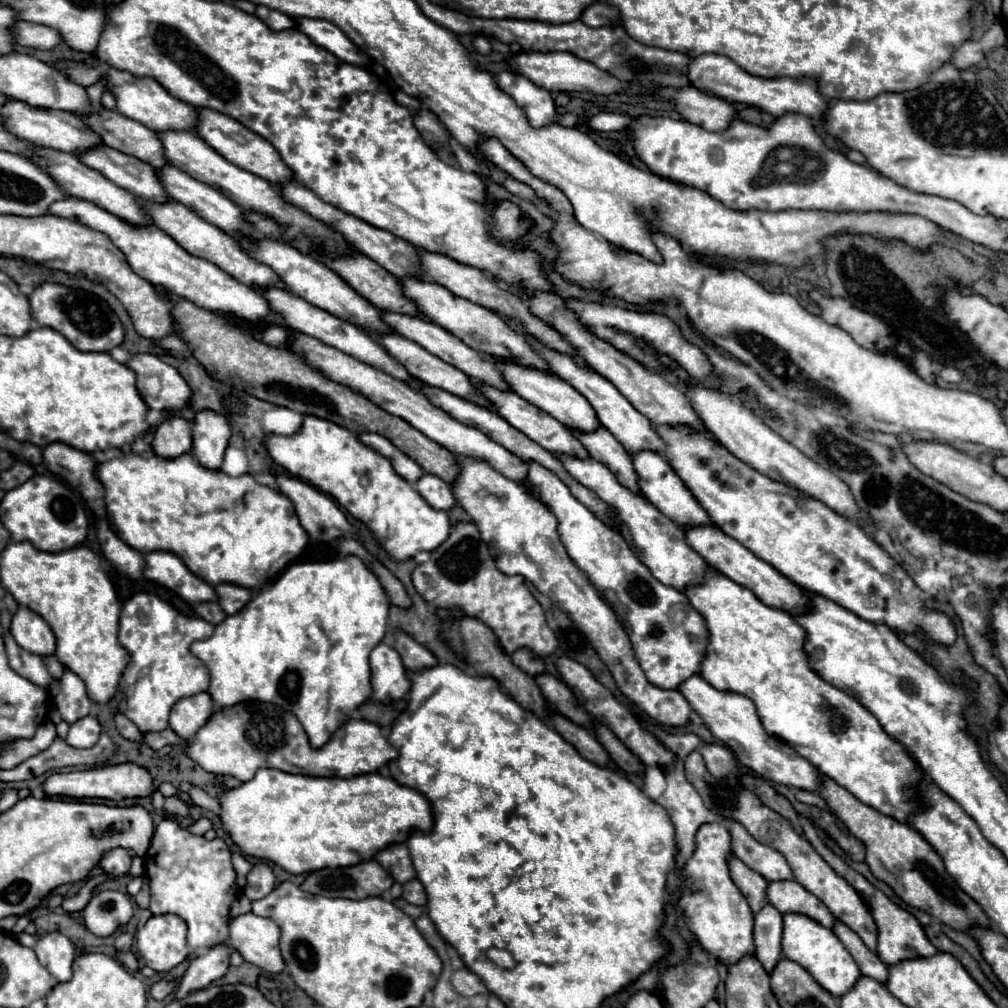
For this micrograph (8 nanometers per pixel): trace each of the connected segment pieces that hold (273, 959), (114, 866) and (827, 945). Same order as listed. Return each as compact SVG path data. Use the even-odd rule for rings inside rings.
M247 912L233 918L229 930L231 946L247 962L263 968L269 974L281 974L285 970L285 960L279 950L281 930L273 920Z
M123 848L107 852L99 864L109 876L127 876L131 868L131 856Z
M801 914L783 916L781 946L783 946L783 956L787 960L793 960L799 966L803 966L835 998L841 998L843 994L847 994L855 986L855 982L861 978L861 972L855 960L845 950L845 946L835 936L835 932L829 928L821 928L821 924L817 924L815 920L809 920L809 916L801 916Z

